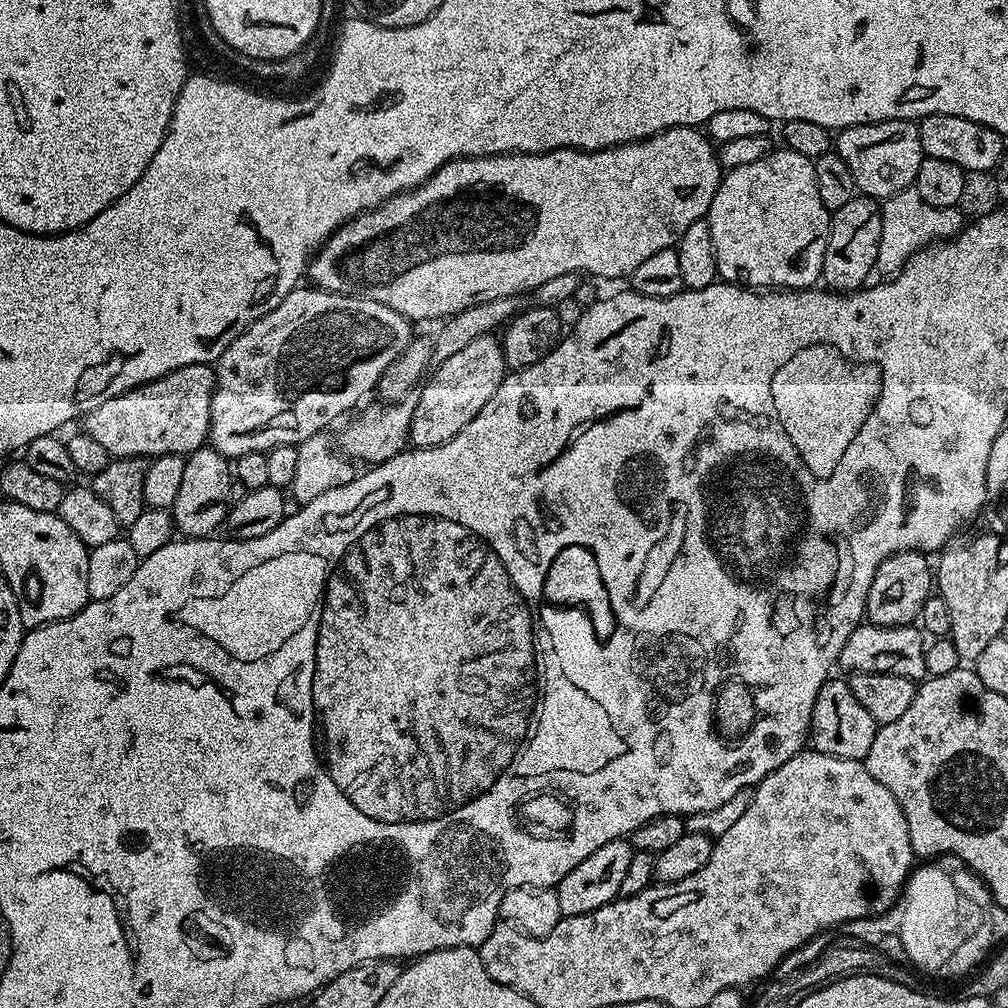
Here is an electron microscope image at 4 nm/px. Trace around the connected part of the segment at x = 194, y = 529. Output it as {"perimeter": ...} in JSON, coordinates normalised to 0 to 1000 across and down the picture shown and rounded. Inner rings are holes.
{"perimeter":[[[203,442],[187,449],[183,461],[185,467],[181,470],[181,483],[177,485],[177,494],[173,494],[173,502],[169,506],[171,518],[180,533],[201,536],[223,523],[228,503],[228,482],[232,475],[228,456],[213,444]]]}

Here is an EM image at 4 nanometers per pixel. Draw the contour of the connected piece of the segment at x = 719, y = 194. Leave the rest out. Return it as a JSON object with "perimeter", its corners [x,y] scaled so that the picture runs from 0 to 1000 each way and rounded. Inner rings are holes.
{"perimeter":[[[774,145],[772,149],[764,149],[752,161],[743,161],[741,165],[721,168],[714,176],[714,184],[708,192],[708,200],[704,200],[704,208],[700,215],[704,224],[704,236],[708,240],[708,256],[710,257],[710,272],[715,279],[732,282],[743,288],[802,288],[807,285],[809,278],[813,279],[817,272],[817,253],[821,229],[825,223],[825,215],[821,206],[815,200],[815,192],[812,192],[810,180],[810,165],[807,159],[792,153],[788,149]]]}

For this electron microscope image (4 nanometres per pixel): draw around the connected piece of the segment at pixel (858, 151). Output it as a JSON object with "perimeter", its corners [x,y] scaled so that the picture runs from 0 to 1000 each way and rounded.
{"perimeter":[[[876,119],[832,128],[827,135],[827,150],[847,173],[850,191],[874,200],[908,184],[911,165],[917,160],[913,125],[907,119]]]}

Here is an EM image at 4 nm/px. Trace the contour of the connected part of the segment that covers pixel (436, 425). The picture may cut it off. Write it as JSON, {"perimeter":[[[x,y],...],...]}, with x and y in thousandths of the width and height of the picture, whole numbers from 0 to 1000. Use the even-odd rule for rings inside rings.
{"perimeter":[[[488,331],[474,333],[454,351],[447,352],[433,363],[415,389],[414,402],[406,423],[408,443],[430,444],[446,438],[446,435],[450,435],[450,431],[454,431],[454,427],[458,427],[458,423],[462,423],[462,419],[466,419],[466,415],[470,415],[474,407],[478,407],[478,403],[490,395],[490,387],[498,383],[501,372],[500,346],[497,338]]]}

